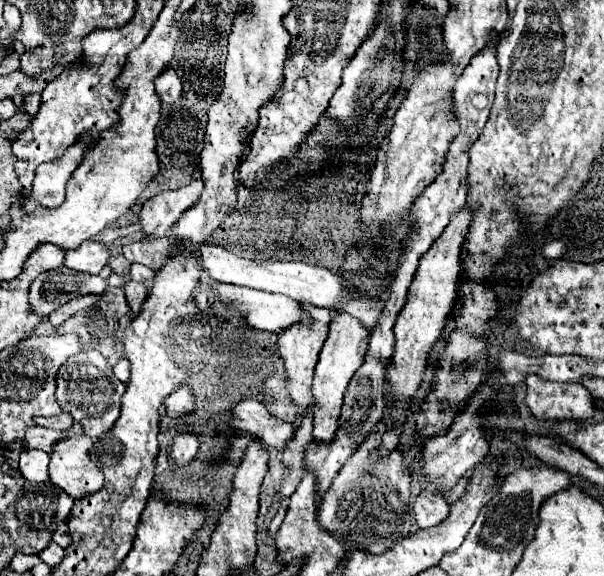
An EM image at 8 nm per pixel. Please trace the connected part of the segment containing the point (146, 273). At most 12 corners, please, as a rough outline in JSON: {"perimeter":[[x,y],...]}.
{"perimeter":[[130,264],[130,278],[152,286],[154,272],[140,264]]}

